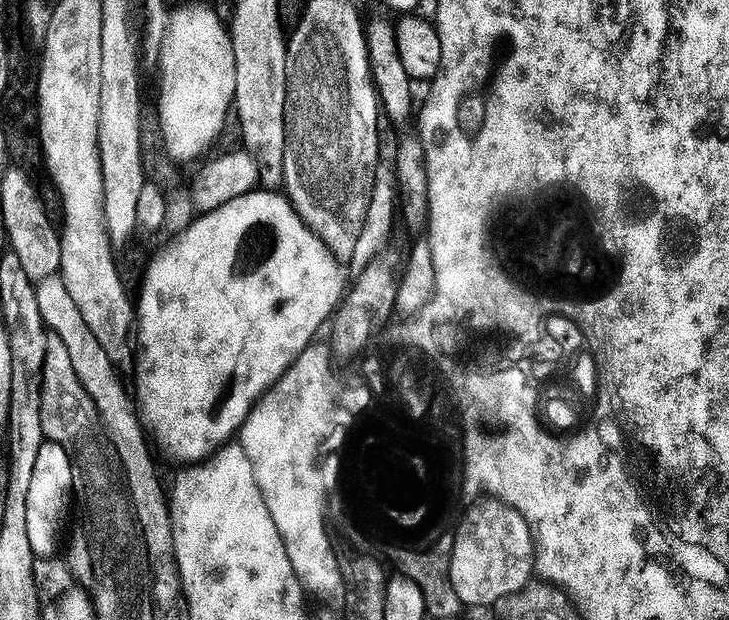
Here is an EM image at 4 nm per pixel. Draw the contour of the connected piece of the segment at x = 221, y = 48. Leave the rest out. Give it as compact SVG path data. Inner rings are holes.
M184 4L171 13L159 48L162 146L173 162L183 166L207 157L208 147L219 138L228 116L230 120L236 103L232 33L214 9L204 4Z

